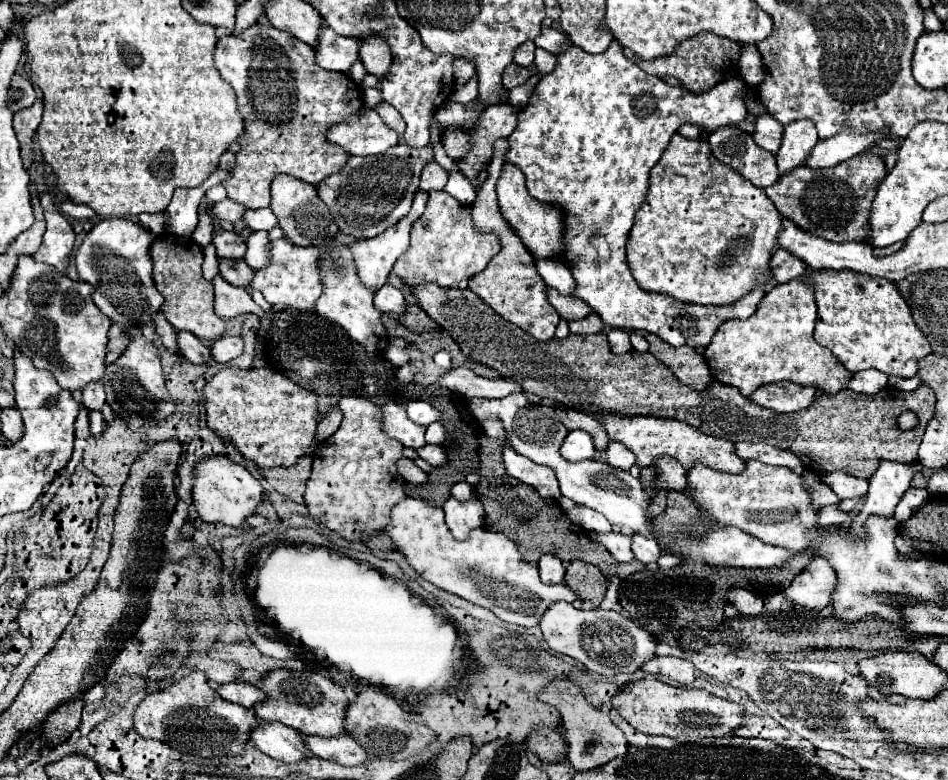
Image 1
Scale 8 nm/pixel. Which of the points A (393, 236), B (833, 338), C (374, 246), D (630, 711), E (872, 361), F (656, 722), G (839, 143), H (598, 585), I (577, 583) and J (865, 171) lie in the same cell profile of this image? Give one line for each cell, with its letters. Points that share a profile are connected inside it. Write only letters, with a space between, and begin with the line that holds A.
A C
B E
D F
G
H I
J

